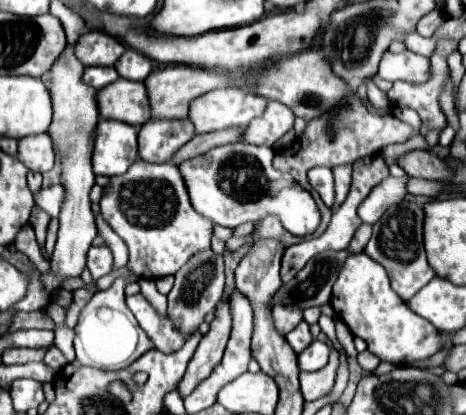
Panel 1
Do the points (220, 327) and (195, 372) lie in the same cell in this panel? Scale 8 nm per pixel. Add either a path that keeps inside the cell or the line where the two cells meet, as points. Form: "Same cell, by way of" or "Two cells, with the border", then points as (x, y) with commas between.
Same cell, by way of (194, 370)

